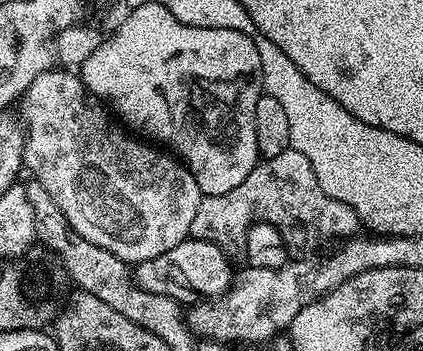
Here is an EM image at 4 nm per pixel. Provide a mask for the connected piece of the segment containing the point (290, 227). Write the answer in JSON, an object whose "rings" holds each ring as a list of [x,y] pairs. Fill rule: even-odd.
{"rings":[[[291,147],[284,154],[276,154],[276,158],[259,159],[252,174],[248,174],[240,186],[228,190],[228,194],[203,196],[192,218],[190,236],[212,242],[230,254],[233,248],[245,249],[250,227],[260,223],[279,228],[290,246],[304,243],[310,232],[322,240],[338,242],[355,235],[360,228],[356,210],[344,206],[344,202],[336,202],[336,198],[328,198],[328,194],[320,190],[320,182],[316,182],[312,162]]]}

